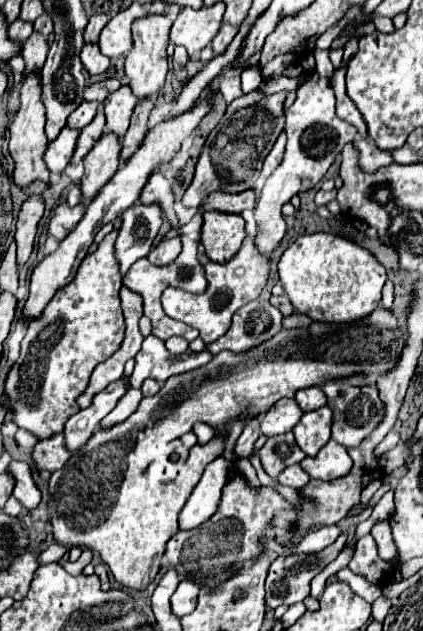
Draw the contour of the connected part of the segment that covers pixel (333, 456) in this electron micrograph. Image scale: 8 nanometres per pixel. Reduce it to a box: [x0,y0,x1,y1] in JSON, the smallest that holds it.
[301,440,353,480]

